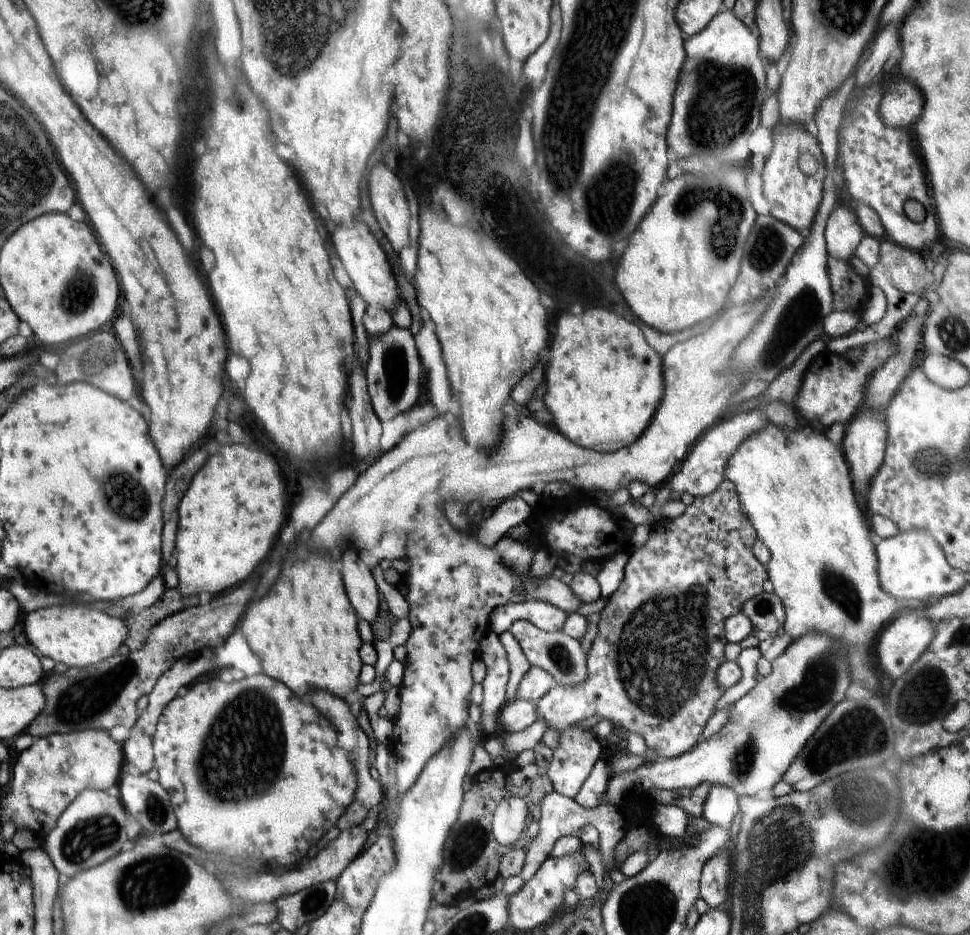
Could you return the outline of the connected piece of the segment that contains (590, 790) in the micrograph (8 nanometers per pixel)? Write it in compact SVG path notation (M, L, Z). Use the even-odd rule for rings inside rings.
M604 758L598 760L590 777L582 786L581 792L573 798L582 808L597 808L604 801L608 782L610 782L610 768Z

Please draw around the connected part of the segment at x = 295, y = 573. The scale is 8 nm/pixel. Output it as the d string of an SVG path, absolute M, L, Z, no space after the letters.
M300 546L294 548L292 564L282 572L282 576L274 582L274 586L268 590L266 596L248 606L250 610L245 612L246 616L241 620L240 630L246 634L248 646L258 658L264 672L274 680L282 680L286 686L290 680L290 690L300 690L302 694L306 694L306 688L324 686L342 700L348 700L348 696L356 699L363 667L359 654L363 641L358 633L360 619L344 592L342 562L334 560L328 552L314 552L314 554L302 552L306 552L306 548Z

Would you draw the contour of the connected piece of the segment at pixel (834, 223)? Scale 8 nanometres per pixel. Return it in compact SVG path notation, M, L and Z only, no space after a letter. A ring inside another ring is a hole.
M839 204L824 224L824 242L828 256L848 261L864 235L857 214L848 206Z

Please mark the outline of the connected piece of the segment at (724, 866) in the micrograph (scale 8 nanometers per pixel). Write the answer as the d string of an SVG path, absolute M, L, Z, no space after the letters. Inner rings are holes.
M733 848L728 851L720 851L710 858L701 872L700 897L708 907L721 909L727 901L727 885L733 868Z

